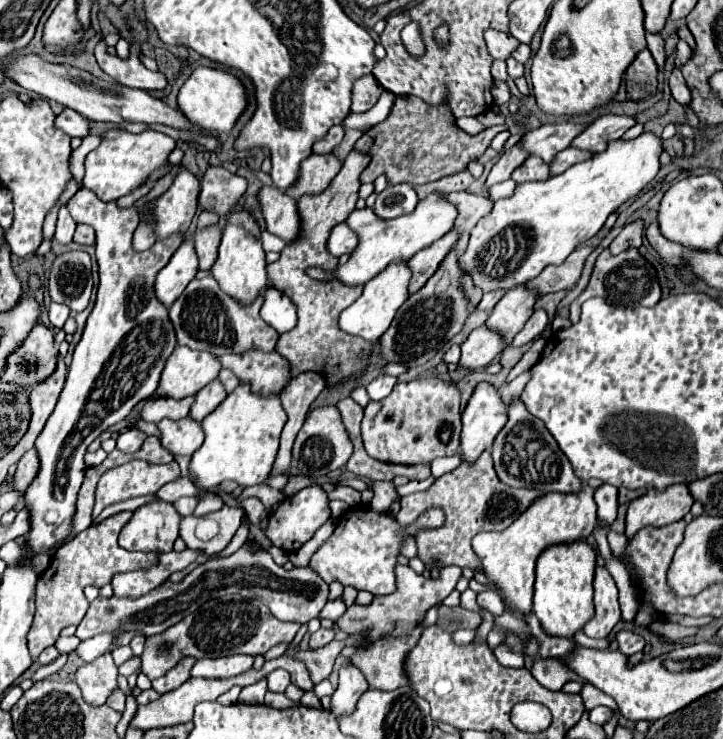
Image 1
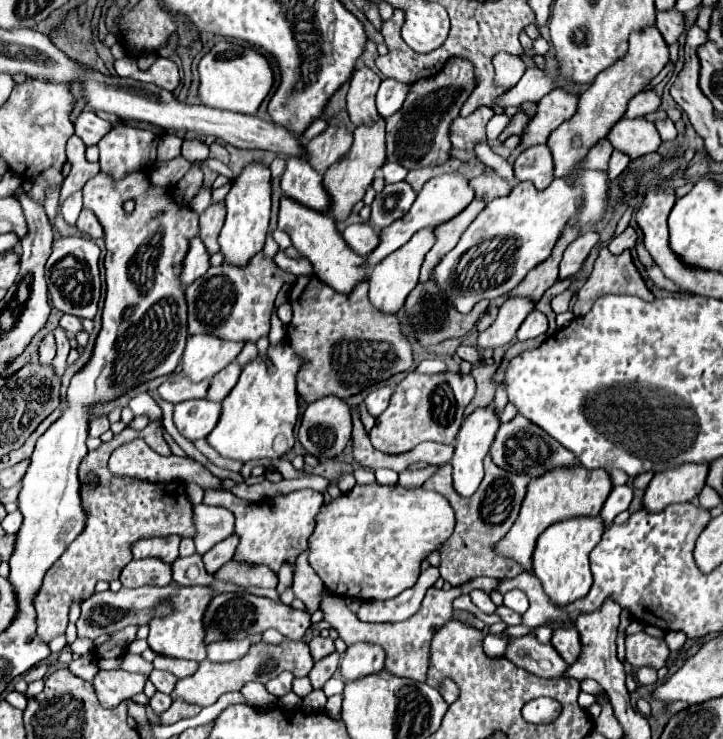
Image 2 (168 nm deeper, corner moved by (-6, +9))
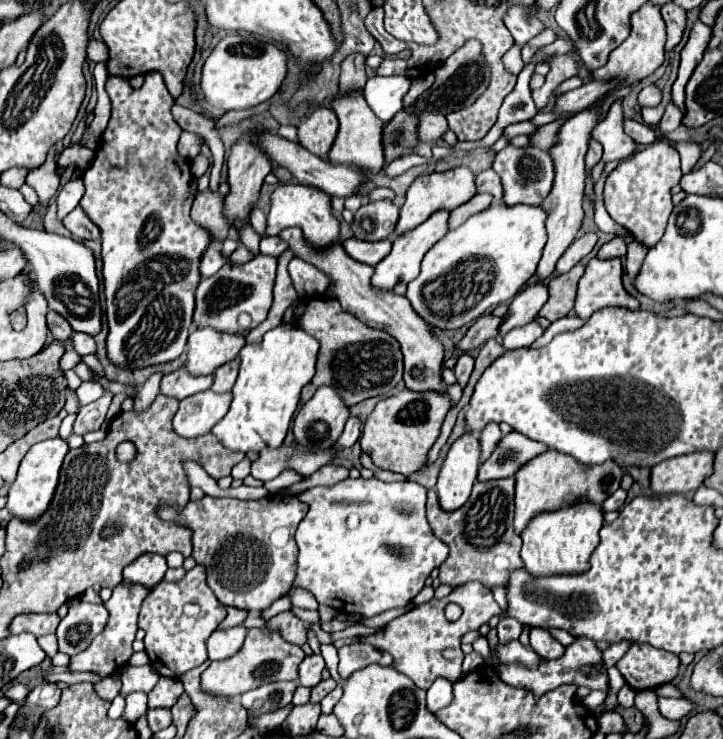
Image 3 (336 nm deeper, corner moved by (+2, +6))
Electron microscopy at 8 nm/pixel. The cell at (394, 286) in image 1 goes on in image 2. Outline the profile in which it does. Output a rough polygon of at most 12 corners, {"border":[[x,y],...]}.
{"border":[[421,230],[369,274],[369,302],[397,314],[433,246]]}

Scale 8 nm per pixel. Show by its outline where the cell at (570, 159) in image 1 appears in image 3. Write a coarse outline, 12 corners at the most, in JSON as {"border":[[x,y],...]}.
{"border":[[589,139],[585,167],[591,169],[601,161],[601,143]]}

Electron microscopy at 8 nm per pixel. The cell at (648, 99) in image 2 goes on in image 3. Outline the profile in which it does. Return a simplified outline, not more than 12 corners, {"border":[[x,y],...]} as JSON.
{"border":[[649,85],[639,93],[641,107],[661,103],[661,89]]}

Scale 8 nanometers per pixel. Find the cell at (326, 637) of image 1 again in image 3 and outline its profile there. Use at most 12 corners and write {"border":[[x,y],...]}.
{"border":[[321,655],[305,657],[299,665],[299,685],[315,687],[325,661]]}

